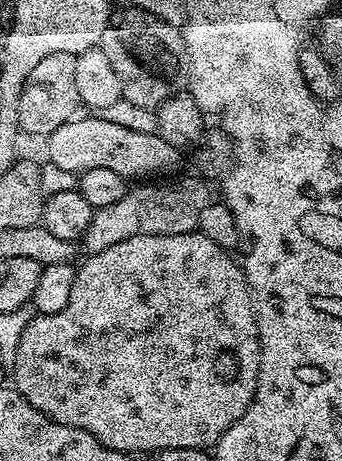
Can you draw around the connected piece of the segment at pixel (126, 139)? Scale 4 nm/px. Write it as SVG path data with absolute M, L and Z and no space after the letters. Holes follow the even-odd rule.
M92 115L76 116L65 122L57 131L46 138L47 157L63 173L78 175L93 171L93 167L106 167L108 171L117 171L117 175L139 181L147 181L166 176L183 157L182 152L161 139L158 132L153 134L131 131L120 124L111 123ZM157 175L156 177L153 177Z

